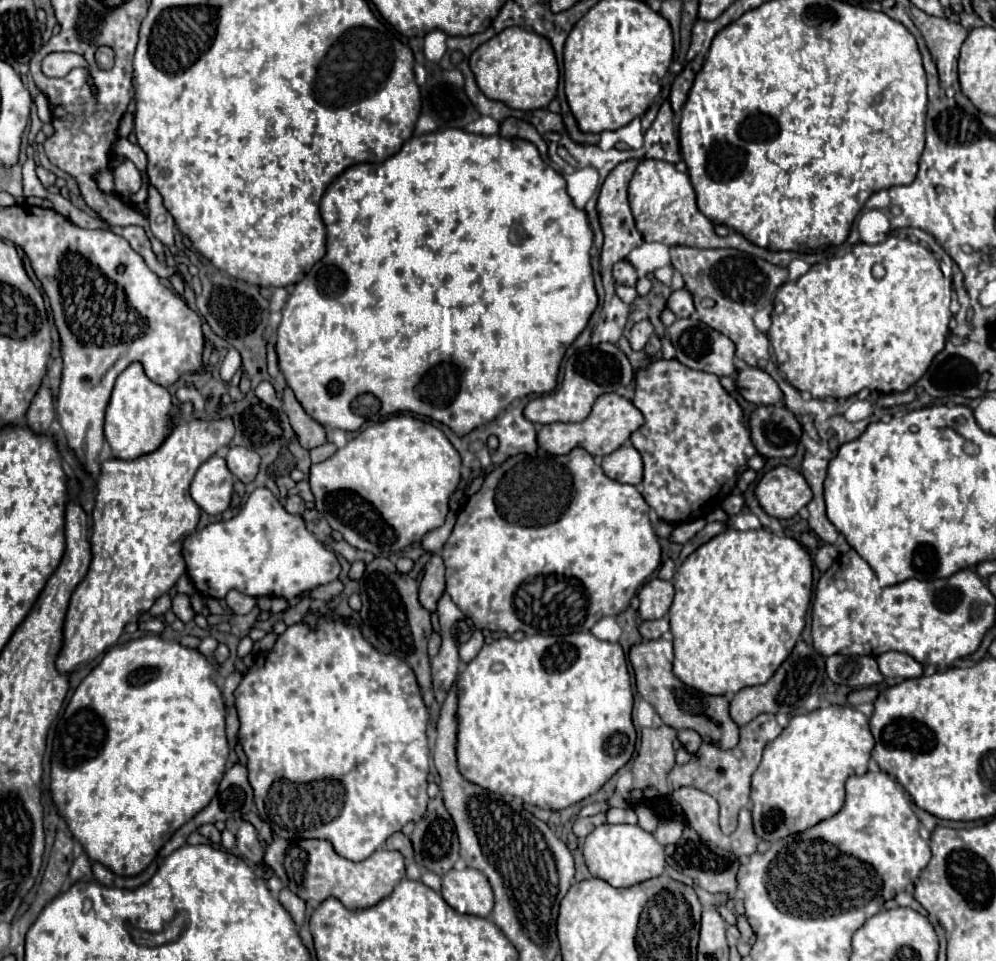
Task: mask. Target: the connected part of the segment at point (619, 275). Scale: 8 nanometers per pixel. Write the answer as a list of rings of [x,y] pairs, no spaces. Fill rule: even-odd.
[[[617,261],[613,265],[613,279],[617,285],[635,285],[637,283],[637,273],[629,261]]]

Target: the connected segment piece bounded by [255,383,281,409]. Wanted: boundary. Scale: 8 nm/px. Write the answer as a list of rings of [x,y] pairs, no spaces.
[[[261,383],[257,389],[255,389],[255,395],[265,401],[267,405],[273,405],[273,409],[281,409],[281,401],[275,397],[275,389],[271,387],[271,383]]]

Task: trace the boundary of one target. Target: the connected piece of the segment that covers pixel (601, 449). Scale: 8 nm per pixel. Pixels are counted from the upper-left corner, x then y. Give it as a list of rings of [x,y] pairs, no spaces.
[[[605,393],[595,401],[593,411],[585,421],[543,425],[541,439],[537,433],[537,443],[539,443],[539,447],[543,447],[547,453],[553,453],[553,455],[565,455],[575,447],[583,447],[593,457],[605,457],[605,455],[613,453],[615,449],[619,449],[631,437],[631,433],[635,433],[641,425],[643,425],[641,411],[631,401],[619,397],[617,393]]]

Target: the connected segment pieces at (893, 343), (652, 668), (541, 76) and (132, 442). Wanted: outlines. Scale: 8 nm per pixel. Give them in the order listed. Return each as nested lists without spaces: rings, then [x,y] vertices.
[[[895,235],[877,245],[857,243],[843,257],[813,265],[803,277],[787,281],[777,291],[769,342],[779,371],[795,389],[809,391],[817,399],[847,399],[865,387],[881,393],[907,391],[945,345],[953,317],[949,309],[953,288],[948,280],[929,249]]]
[[[665,639],[655,641],[641,641],[635,643],[629,651],[629,661],[635,671],[635,687],[637,693],[655,707],[661,721],[673,729],[693,729],[701,735],[703,741],[719,743],[719,749],[733,749],[739,741],[739,727],[729,717],[729,701],[725,697],[701,695],[699,691],[681,683],[673,671],[673,643]]]
[[[521,27],[503,29],[499,35],[477,47],[469,57],[469,65],[485,97],[503,101],[511,109],[533,111],[547,107],[557,93],[559,69],[553,47],[541,35]]]
[[[139,363],[129,365],[115,381],[105,415],[105,441],[113,457],[141,457],[141,453],[153,453],[153,449],[161,445],[161,437],[169,433],[169,413],[173,413],[171,393],[147,379]]]

